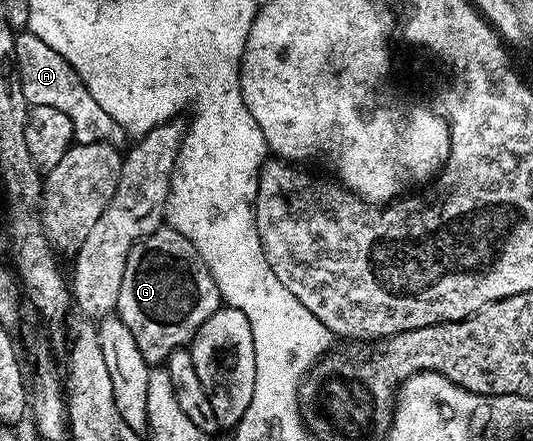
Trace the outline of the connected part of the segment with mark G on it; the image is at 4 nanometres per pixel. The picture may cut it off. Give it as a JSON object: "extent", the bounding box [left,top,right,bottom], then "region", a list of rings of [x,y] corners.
{"extent":[115,226,220,366],"region":[[[161,226],[132,249],[122,290],[118,290],[115,315],[134,334],[149,366],[163,365],[171,352],[191,345],[202,322],[220,307],[220,291],[206,262],[202,262],[198,250],[178,230]]]}

